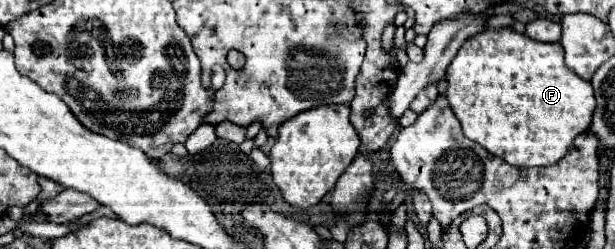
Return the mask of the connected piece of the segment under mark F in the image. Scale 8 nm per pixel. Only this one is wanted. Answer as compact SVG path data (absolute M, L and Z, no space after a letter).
M512 27L486 29L466 39L446 69L446 81L446 99L460 119L464 135L514 167L554 165L566 155L572 139L590 127L596 107L592 85L566 67L560 43L540 43Z

